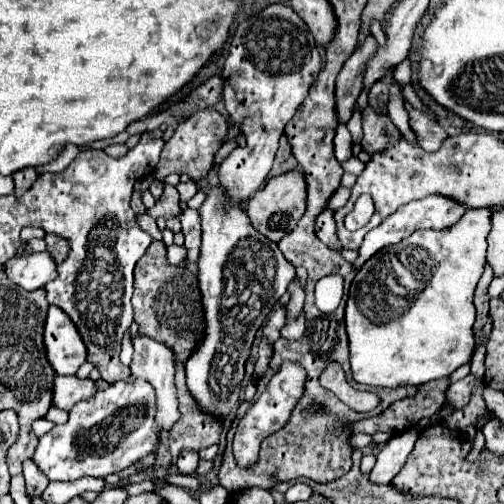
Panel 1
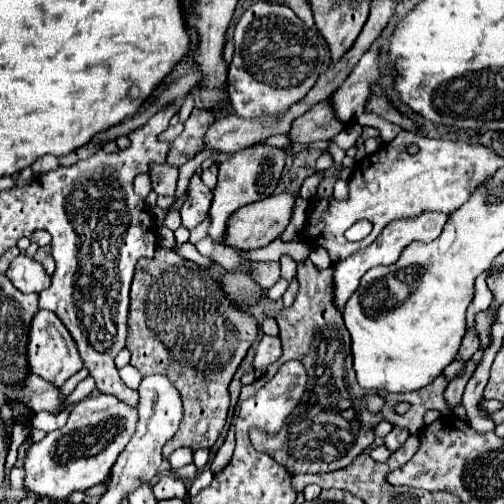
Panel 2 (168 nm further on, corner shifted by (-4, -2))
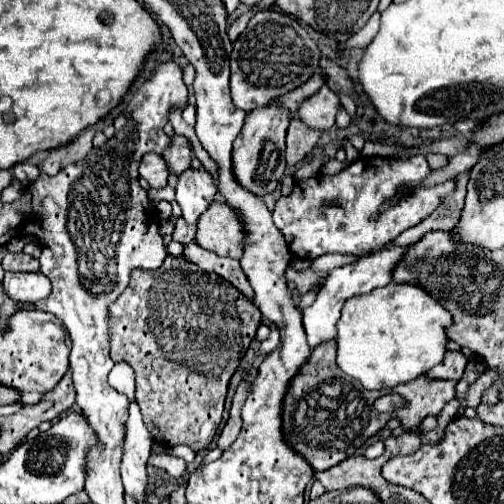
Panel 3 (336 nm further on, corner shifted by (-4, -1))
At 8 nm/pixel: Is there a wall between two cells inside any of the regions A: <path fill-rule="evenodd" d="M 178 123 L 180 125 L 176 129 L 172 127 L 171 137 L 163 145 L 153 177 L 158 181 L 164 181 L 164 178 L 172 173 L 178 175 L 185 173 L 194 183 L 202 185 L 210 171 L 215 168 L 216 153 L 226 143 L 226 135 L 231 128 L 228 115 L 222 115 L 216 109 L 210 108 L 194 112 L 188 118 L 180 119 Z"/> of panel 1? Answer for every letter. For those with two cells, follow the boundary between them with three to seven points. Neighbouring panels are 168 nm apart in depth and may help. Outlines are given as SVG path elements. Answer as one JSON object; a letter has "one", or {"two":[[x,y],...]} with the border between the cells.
{"A":"one"}

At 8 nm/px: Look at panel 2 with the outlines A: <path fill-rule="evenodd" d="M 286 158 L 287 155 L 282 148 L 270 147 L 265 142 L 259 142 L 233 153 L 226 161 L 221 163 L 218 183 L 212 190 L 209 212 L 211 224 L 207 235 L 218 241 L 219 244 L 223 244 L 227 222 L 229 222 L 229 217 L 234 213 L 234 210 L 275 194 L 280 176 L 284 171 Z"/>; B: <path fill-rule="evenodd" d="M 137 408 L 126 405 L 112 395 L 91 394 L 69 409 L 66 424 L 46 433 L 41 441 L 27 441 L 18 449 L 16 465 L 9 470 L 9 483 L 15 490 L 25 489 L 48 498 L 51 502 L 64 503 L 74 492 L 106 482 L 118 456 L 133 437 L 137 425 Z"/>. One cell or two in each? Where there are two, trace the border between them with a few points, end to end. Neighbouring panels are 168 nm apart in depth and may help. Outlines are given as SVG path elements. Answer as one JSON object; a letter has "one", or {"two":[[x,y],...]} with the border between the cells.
{"A":"one","B":{"two":[[28,441],[22,459],[24,488]]}}

